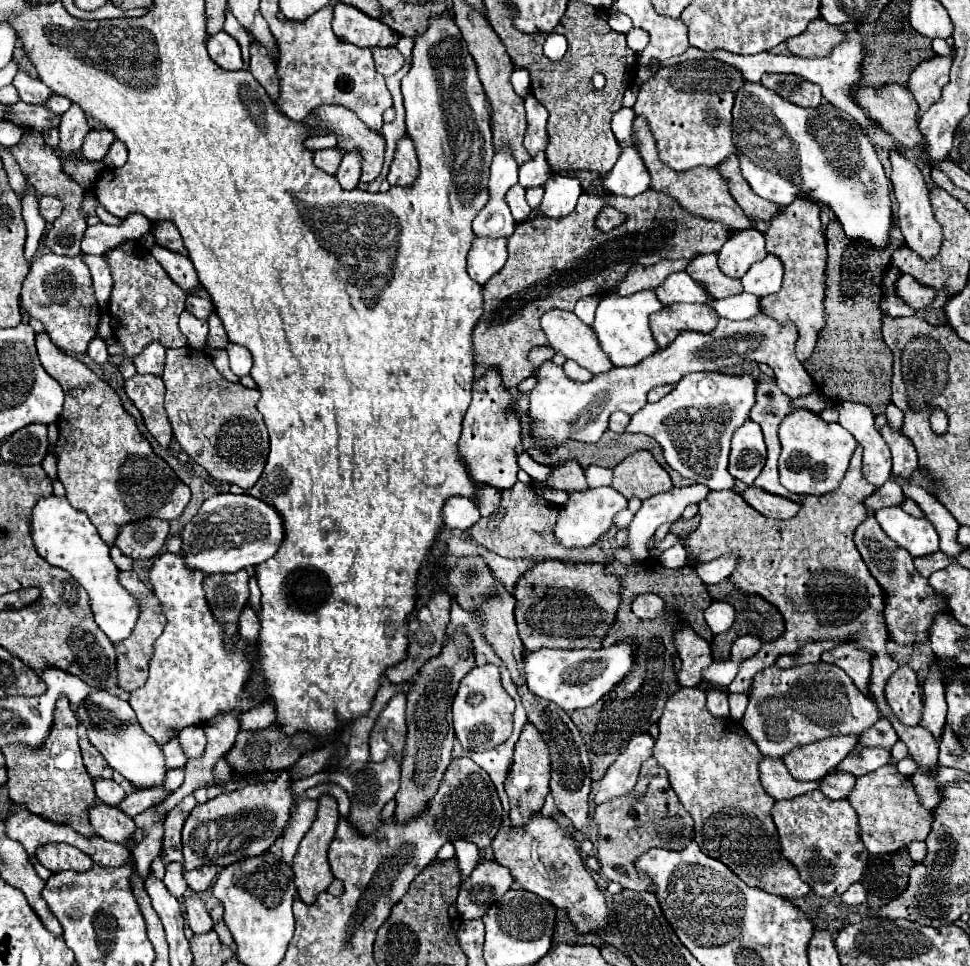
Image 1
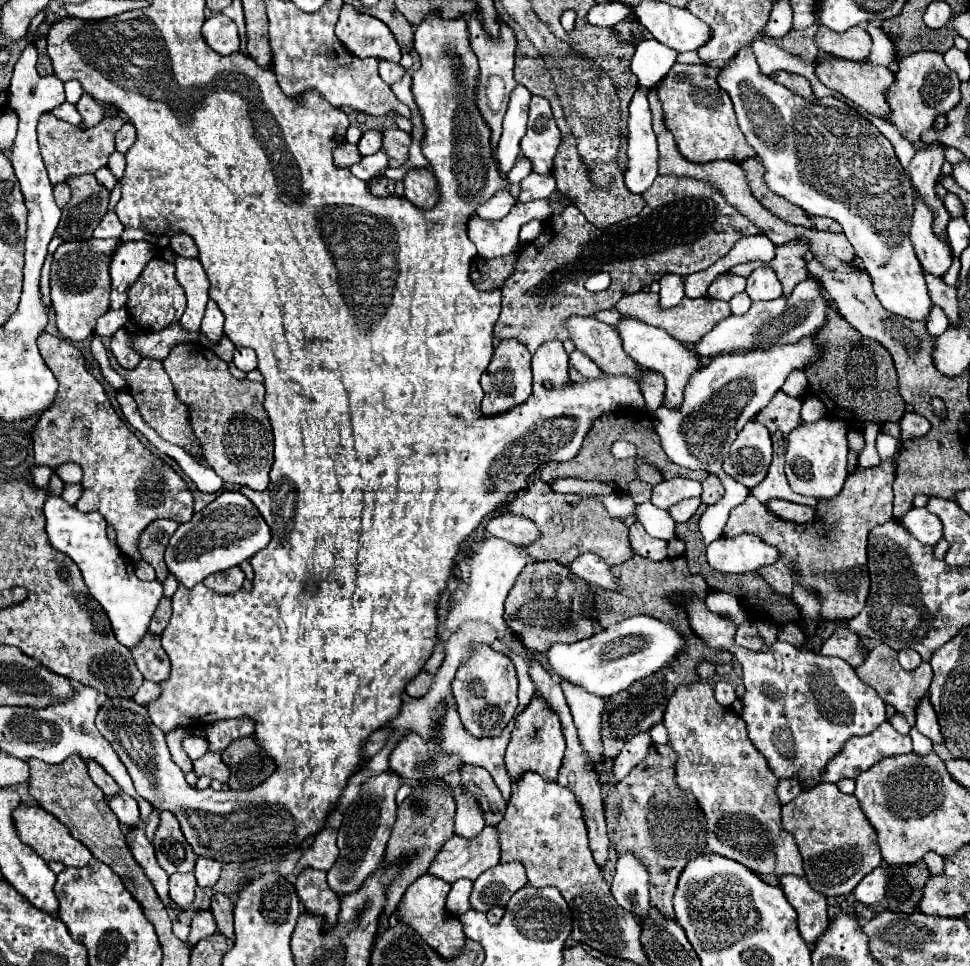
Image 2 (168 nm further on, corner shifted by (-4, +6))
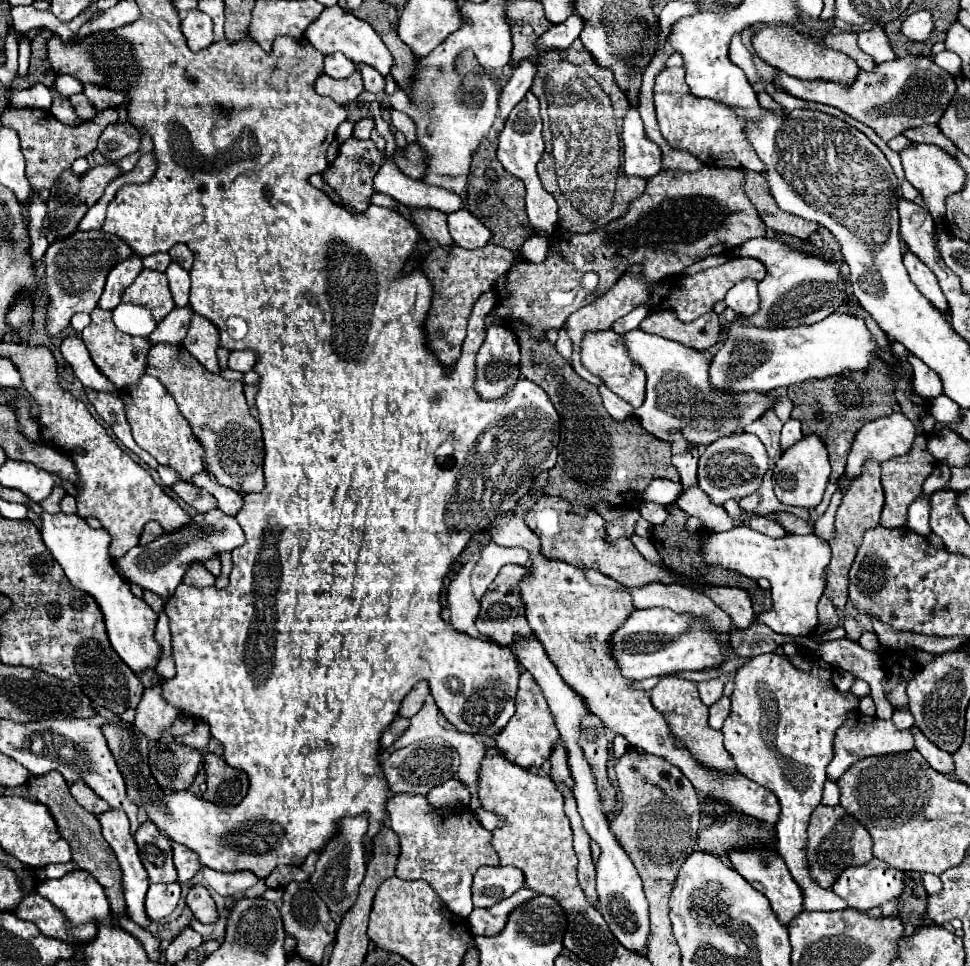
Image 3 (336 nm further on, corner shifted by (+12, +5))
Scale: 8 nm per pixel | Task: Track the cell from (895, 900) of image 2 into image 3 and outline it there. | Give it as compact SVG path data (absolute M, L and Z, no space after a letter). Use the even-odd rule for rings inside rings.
M906 873L906 887L900 901L900 919L904 923L904 935L912 935L914 929L924 925L934 925L934 921L926 915L928 893L922 885L922 877L918 873Z

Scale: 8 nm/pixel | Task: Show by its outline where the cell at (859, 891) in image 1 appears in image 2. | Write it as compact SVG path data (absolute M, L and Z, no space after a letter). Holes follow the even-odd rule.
M876 868L874 872L870 872L868 876L864 876L858 882L858 886L852 892L854 898L858 902L862 902L862 904L868 904L868 906L878 904L884 898L884 894L886 894L886 878L888 878L886 870L884 868Z

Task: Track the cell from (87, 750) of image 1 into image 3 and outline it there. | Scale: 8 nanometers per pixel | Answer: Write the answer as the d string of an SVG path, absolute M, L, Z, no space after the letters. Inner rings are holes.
M80 781L74 783L74 785L70 785L70 793L76 799L76 803L80 803L86 811L90 811L94 815L100 815L100 813L104 813L104 811L110 809L110 805L104 799L96 797L96 793L92 793L92 789L88 789L88 785L84 785Z

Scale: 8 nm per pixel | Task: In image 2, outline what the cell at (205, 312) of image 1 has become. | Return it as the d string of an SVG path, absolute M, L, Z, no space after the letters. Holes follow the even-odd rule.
M208 300L206 314L202 320L202 334L206 334L210 342L218 342L222 336L222 324L224 324L224 314L216 306L216 302Z

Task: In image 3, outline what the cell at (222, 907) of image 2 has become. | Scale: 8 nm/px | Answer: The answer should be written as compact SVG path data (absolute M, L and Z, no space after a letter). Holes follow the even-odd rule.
M200 883L192 885L192 889L188 891L186 905L194 913L194 917L202 923L214 923L218 919L216 905L214 905L214 899L212 899L210 891L208 891L208 887L204 887Z

